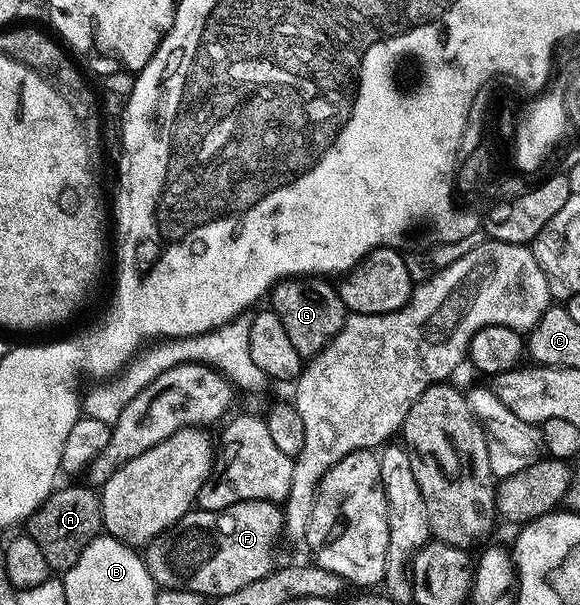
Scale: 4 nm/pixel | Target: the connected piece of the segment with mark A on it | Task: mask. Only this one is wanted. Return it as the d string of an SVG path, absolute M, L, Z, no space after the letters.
M89 485L66 486L55 489L47 496L44 504L36 508L36 512L24 523L25 533L30 535L36 544L40 544L44 557L48 559L51 571L64 572L80 560L80 552L88 548L93 538L103 533L102 499L97 489Z

